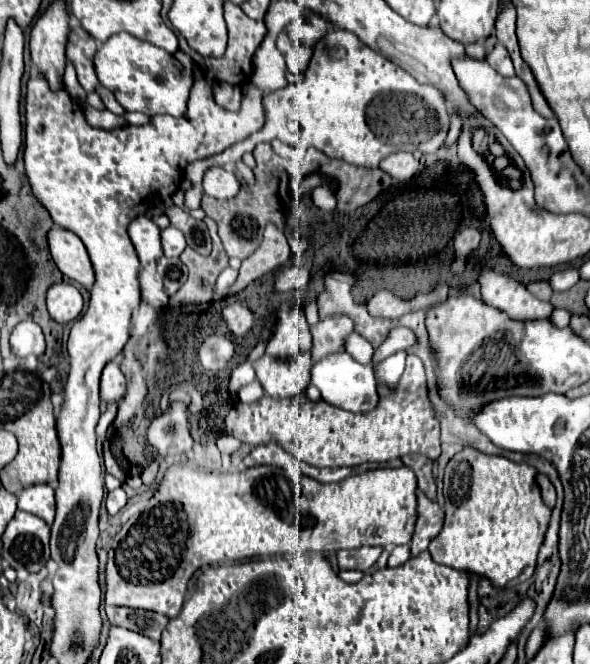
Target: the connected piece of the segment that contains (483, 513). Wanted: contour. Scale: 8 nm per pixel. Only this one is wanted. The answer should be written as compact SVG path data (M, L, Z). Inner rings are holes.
M466 446L458 454L454 454L444 472L446 522L442 534L438 534L428 548L434 562L472 574L482 574L500 588L510 588L526 582L536 570L538 550L544 542L544 534L548 530L552 514L552 510L542 502L536 474L538 470L530 464L518 464L504 456L484 454L472 446Z

